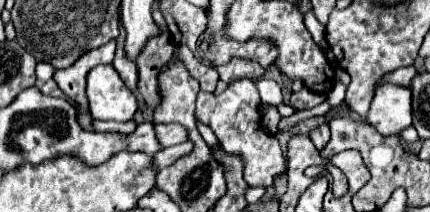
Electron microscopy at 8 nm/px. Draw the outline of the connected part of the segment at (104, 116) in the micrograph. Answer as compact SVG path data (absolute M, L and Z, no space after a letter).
M112 65L94 67L86 77L90 115L102 121L130 121L138 109L136 97L126 89Z

